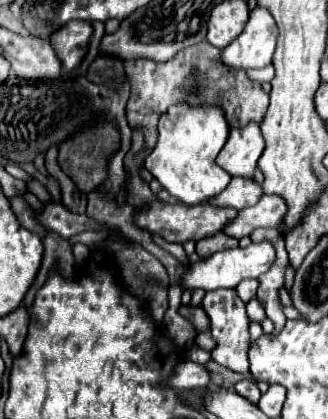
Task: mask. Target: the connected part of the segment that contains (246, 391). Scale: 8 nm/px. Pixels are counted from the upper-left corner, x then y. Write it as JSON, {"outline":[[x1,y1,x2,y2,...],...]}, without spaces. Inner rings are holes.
{"outline":[[242,379,242,381,238,381,236,383,236,391,242,395,242,397,248,397,248,401,252,401,252,403,258,403,258,399,260,399,260,389,258,389,258,385,254,383,254,381,248,381,248,379]]}

